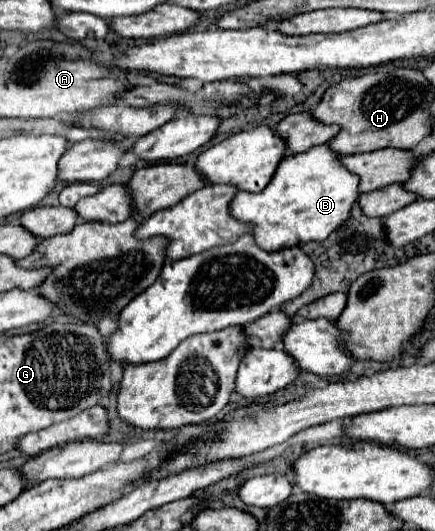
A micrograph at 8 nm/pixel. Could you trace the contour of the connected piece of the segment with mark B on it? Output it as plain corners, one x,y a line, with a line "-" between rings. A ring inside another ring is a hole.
321,144
307,152
285,156
263,192
235,194
231,200
231,212
235,220
253,226
251,236
257,246
275,252
325,240
343,220
349,218
351,206
359,198
357,184
359,178
341,166
339,156
327,144

